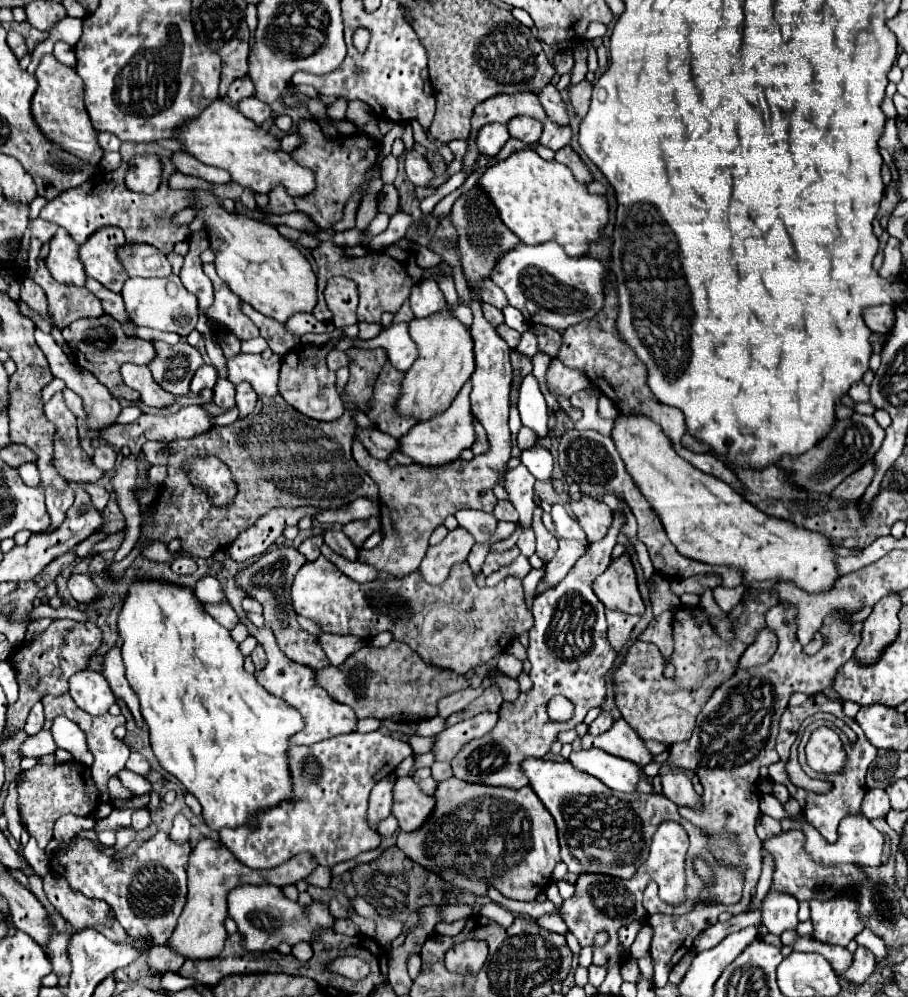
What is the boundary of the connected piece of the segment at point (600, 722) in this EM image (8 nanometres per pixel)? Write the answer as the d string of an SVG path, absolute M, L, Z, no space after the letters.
M603 711L603 713L591 723L589 733L591 733L591 735L601 735L601 733L609 731L611 725L613 725L613 717L611 717L611 713L605 713L605 711Z

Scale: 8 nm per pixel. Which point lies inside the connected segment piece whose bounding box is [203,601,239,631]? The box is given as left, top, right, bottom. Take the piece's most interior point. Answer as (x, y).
(223, 613)

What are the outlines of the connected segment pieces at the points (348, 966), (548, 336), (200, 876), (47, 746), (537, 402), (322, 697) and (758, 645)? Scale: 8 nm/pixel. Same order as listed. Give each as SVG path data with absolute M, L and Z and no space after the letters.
M337 957L335 961L327 963L327 969L331 973L349 977L351 981L359 981L369 975L369 965L357 957Z
M531 327L531 331L537 333L537 339L539 339L539 347L543 353L547 353L551 359L557 357L561 345L563 345L563 337L561 333L549 329L549 327Z
M213 839L199 841L189 857L187 905L179 917L175 931L171 933L171 937L167 941L167 945L173 951L177 951L179 955L183 955L185 959L217 957L217 953L221 953L223 943L227 939L227 931L225 931L223 921L227 915L227 893L233 887L239 887L245 883L261 883L261 885L271 883L277 887L285 887L285 885L293 885L293 883L307 879L315 867L317 867L317 861L313 861L313 857L309 853L301 853L301 855L295 855L291 861L283 863L281 867L275 867L269 871L249 869L249 867L241 865L233 857L233 853L229 849L225 849L225 845L221 845L219 841L213 841Z
M43 729L39 735L29 737L21 747L23 757L43 757L43 755L49 755L55 751L57 751L57 745L55 745L49 729Z
M527 375L523 379L521 391L519 391L519 413L521 413L521 423L537 433L539 439L549 435L547 429L547 403L539 391L537 379L533 375Z
M243 621L243 625L247 627L249 635L253 635L257 639L257 643L265 649L267 653L267 667L261 673L255 673L257 681L269 689L269 693L285 699L291 707L295 707L303 719L305 719L305 729L299 731L297 735L293 735L291 745L313 745L317 741L323 739L331 739L335 735L343 735L343 733L353 733L357 729L357 715L353 713L353 709L349 709L347 705L341 705L337 701L333 701L327 691L323 687L317 687L315 683L315 671L293 663L291 659L285 657L285 653L281 653L281 649L277 647L277 641L273 637L273 631L269 627L255 627L251 621Z
M763 627L757 633L755 643L743 653L743 657L739 661L739 669L749 669L749 667L755 667L755 665L763 665L765 661L771 659L775 649L777 649L777 635L769 627Z

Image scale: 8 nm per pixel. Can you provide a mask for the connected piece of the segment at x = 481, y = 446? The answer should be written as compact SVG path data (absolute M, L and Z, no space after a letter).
M475 421L475 435L477 435L477 439L475 439L475 443L473 443L473 453L475 455L481 455L481 453L487 453L487 433L485 433L485 429Z

